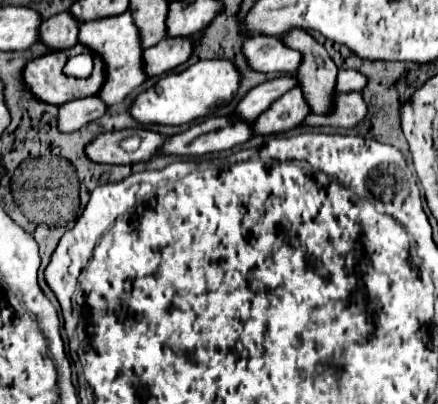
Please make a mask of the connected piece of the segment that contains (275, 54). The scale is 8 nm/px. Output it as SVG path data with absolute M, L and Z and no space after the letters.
M260 35L246 39L244 55L248 63L262 73L296 73L302 63L302 53L290 49L280 37Z

